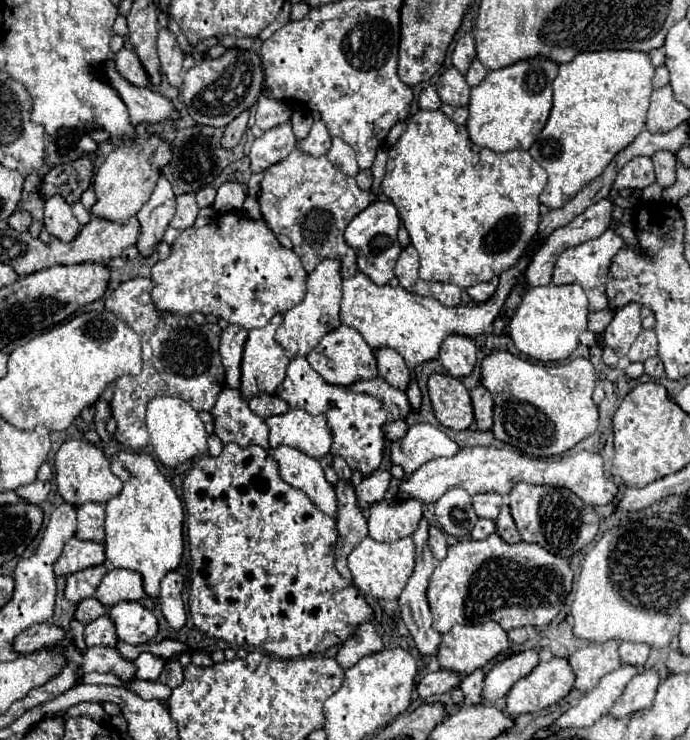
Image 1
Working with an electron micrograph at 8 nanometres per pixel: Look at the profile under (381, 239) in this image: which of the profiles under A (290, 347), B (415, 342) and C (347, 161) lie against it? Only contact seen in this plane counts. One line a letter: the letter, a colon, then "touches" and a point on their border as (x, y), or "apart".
A: apart
B: touches (372, 280)
C: apart

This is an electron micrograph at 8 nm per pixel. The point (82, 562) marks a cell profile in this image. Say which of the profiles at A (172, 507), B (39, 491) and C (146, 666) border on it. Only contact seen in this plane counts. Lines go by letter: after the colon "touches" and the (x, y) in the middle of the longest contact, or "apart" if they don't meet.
A: touches (104, 553)
B: apart
C: apart

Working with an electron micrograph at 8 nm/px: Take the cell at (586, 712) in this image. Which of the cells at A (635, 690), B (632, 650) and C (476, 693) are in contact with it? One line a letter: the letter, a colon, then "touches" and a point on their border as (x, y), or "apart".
A: touches (623, 690)
B: touches (631, 665)
C: apart

